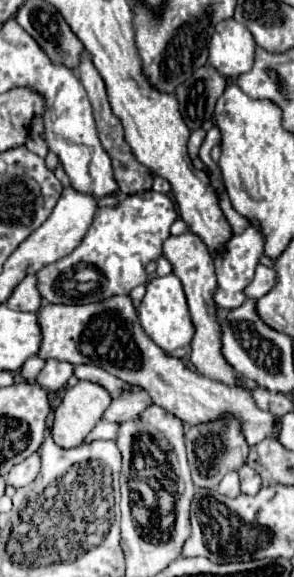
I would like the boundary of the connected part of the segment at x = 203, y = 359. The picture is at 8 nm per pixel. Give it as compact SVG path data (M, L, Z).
M185 231L181 235L169 235L169 239L165 239L163 243L163 257L173 265L173 273L181 279L185 295L187 295L187 303L189 303L189 311L195 323L195 337L191 341L191 363L197 367L199 373L203 373L209 379L221 381L225 385L239 385L241 379L239 375L231 369L231 365L227 365L227 361L221 355L221 327L217 321L217 309L213 305L213 291L217 287L215 281L215 273L213 273L213 257L209 253L209 249L205 247L205 243L191 231Z

